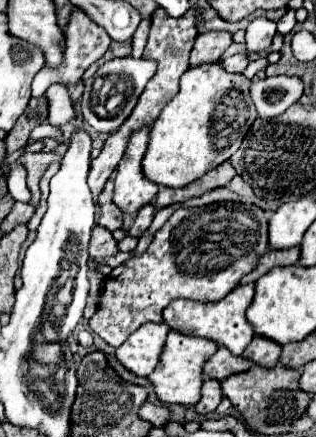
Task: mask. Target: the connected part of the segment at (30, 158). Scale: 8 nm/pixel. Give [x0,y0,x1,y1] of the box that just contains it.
[21,143,67,207]

